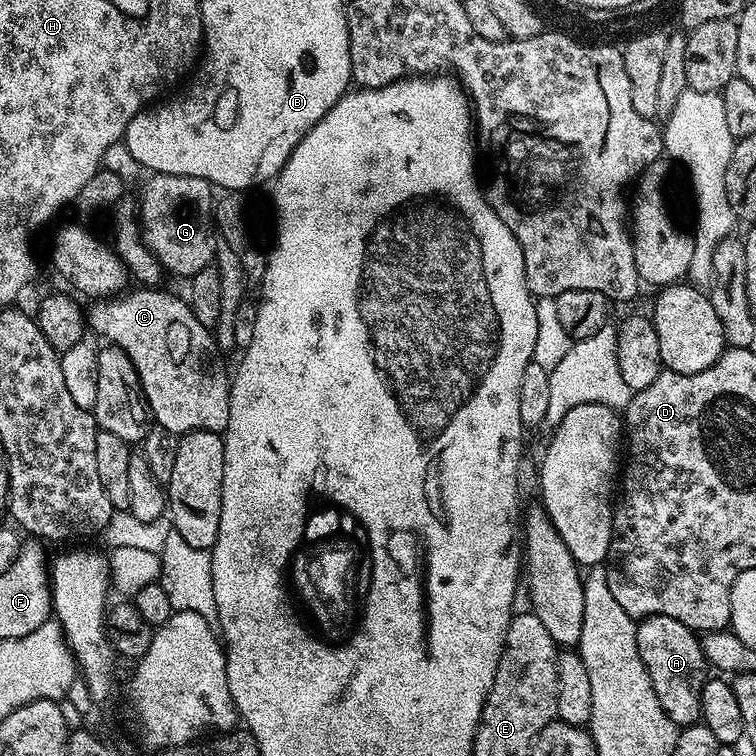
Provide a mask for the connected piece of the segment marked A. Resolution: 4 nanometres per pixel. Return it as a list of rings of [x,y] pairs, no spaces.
[[[666,614],[643,617],[636,625],[636,637],[638,658],[642,658],[646,674],[650,674],[650,686],[654,686],[658,702],[662,702],[662,710],[666,710],[677,726],[697,723],[702,706],[702,686],[710,672],[701,637],[691,628],[682,626],[678,618],[666,618]]]

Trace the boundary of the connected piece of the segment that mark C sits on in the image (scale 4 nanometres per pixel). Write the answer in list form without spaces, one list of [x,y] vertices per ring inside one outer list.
[[[144,286],[136,291],[140,292],[129,291],[127,294],[121,294],[115,298],[97,299],[95,303],[93,303],[96,305],[94,305],[92,309],[90,307],[87,309],[87,327],[91,329],[91,331],[93,328],[93,330],[104,339],[104,342],[107,342],[111,347],[121,348],[121,350],[130,358],[130,362],[134,362],[134,370],[140,379],[140,385],[142,386],[144,397],[148,403],[151,419],[155,421],[159,427],[177,434],[183,434],[186,432],[223,433],[224,429],[228,427],[228,423],[230,422],[230,394],[232,393],[232,381],[230,379],[230,368],[227,368],[227,366],[224,365],[225,353],[219,346],[217,346],[213,329],[202,326],[202,322],[198,322],[198,318],[194,318],[192,306],[188,303],[187,299],[180,297],[179,300],[179,298],[172,292],[158,292],[160,290],[154,286]]]

